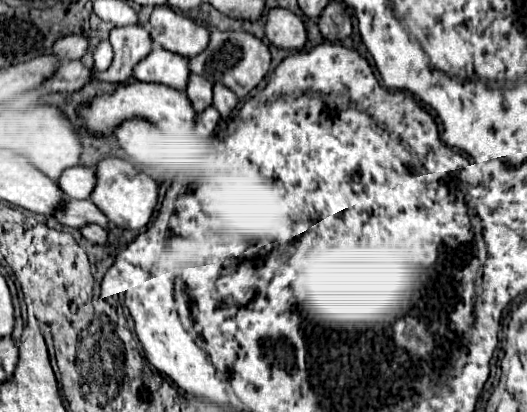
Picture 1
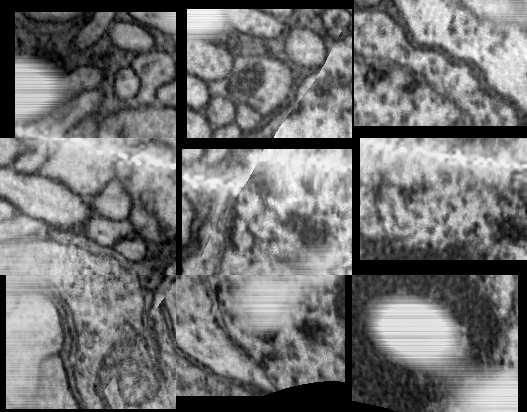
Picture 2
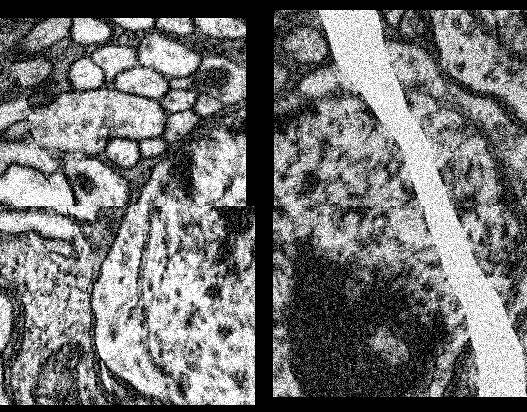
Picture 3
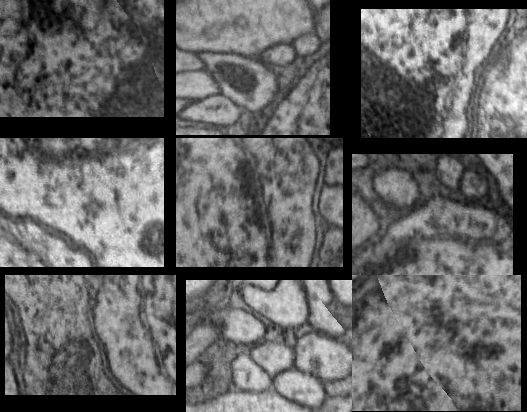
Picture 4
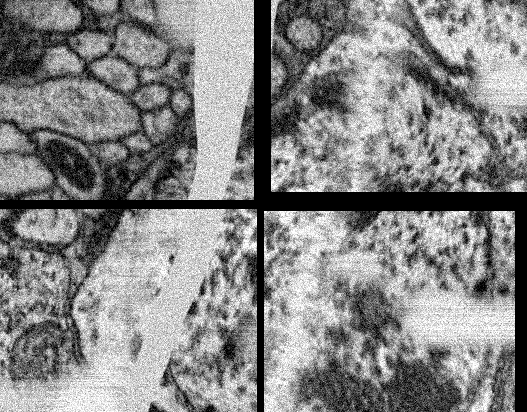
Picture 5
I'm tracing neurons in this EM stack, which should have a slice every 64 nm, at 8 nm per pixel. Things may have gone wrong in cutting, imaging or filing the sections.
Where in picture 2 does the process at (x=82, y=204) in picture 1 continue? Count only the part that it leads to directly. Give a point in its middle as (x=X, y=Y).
(x=105, y=231)

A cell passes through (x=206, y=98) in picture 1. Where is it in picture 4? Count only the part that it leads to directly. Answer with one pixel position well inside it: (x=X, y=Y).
(x=334, y=411)

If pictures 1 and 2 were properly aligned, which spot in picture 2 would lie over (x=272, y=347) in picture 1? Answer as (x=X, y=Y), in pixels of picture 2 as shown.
(x=307, y=328)

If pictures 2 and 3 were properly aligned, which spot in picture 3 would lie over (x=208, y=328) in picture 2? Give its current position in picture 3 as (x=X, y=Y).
(x=136, y=344)

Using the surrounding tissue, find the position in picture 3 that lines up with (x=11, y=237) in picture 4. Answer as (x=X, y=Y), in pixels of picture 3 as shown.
(x=461, y=108)

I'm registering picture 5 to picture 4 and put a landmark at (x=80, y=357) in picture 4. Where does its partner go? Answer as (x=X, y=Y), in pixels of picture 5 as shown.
(x=51, y=340)

